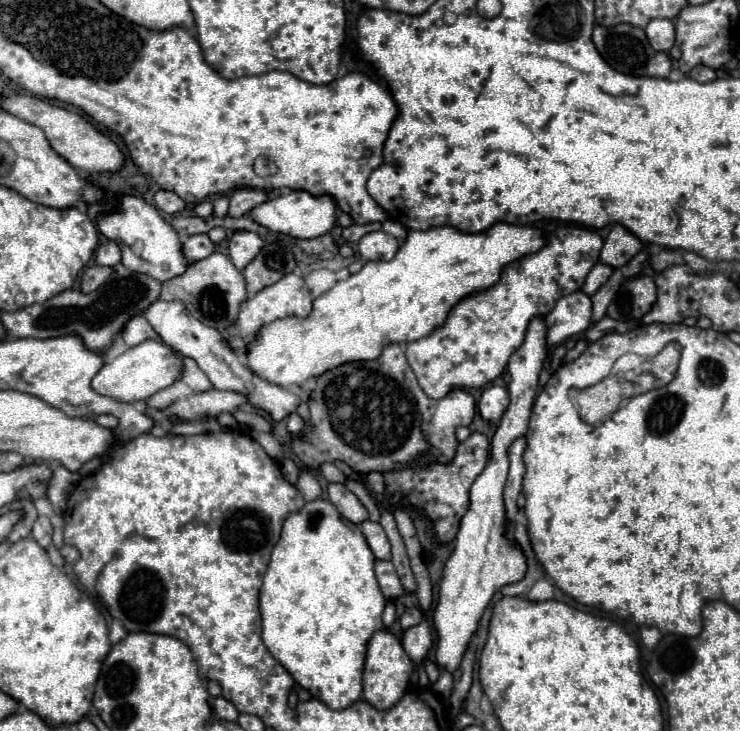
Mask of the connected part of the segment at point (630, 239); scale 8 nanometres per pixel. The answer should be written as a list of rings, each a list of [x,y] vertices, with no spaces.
[[[615,224],[601,248],[599,260],[601,264],[607,264],[611,268],[621,268],[641,250],[643,250],[641,240],[637,240],[637,236],[633,236],[621,224]]]

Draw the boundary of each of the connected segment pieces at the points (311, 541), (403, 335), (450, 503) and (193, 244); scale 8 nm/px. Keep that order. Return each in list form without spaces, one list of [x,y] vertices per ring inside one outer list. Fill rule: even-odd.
[[[317,498],[313,502],[305,502],[305,506],[299,512],[293,512],[285,518],[283,522],[283,530],[281,530],[281,538],[275,544],[273,552],[271,552],[271,562],[267,566],[267,572],[263,576],[263,586],[261,586],[261,594],[259,594],[259,604],[261,604],[261,620],[263,620],[263,642],[267,646],[267,650],[273,654],[273,658],[305,688],[309,690],[315,698],[323,700],[329,708],[333,710],[341,710],[347,708],[349,704],[357,702],[363,690],[363,664],[365,664],[365,652],[367,652],[367,642],[369,638],[383,628],[383,608],[387,604],[387,600],[381,594],[381,588],[377,584],[375,578],[375,556],[363,536],[363,532],[355,526],[351,526],[339,512],[337,508],[327,500],[327,498]]]
[[[495,224],[493,228],[489,228],[487,232],[481,232],[477,236],[469,236],[469,234],[463,234],[463,232],[457,232],[455,228],[431,228],[431,230],[409,230],[407,234],[407,240],[401,244],[401,248],[397,250],[395,258],[389,260],[389,262],[367,262],[357,274],[351,274],[347,280],[343,282],[337,282],[331,290],[327,290],[325,294],[321,294],[319,298],[313,300],[313,310],[309,316],[305,318],[281,318],[281,320],[273,320],[269,324],[263,324],[261,330],[255,334],[255,340],[247,344],[247,366],[253,374],[257,374],[259,378],[263,378],[265,382],[269,384],[275,384],[275,386],[281,386],[281,388],[289,388],[289,386],[303,386],[309,378],[313,376],[321,376],[323,372],[327,370],[333,370],[341,364],[347,364],[347,362],[357,362],[357,360],[375,360],[381,356],[381,350],[387,346],[387,344],[399,344],[399,342],[413,342],[413,340],[419,340],[419,338],[425,338],[429,336],[429,332],[433,332],[433,328],[441,326],[445,322],[445,316],[449,314],[449,308],[453,308],[453,304],[457,304],[457,300],[473,294],[473,292],[479,292],[479,290],[485,290],[485,288],[491,288],[493,284],[497,284],[499,276],[501,276],[501,268],[505,264],[511,264],[513,260],[519,260],[521,256],[527,256],[529,252],[537,252],[537,248],[541,248],[541,244],[545,244],[545,238],[543,234],[537,230],[537,228],[527,228],[527,226],[515,226],[515,224]]]
[[[473,432],[465,442],[457,446],[457,452],[449,464],[431,462],[419,468],[403,468],[391,470],[385,474],[385,484],[389,492],[401,492],[401,504],[405,508],[417,506],[425,516],[429,516],[435,524],[435,536],[441,542],[451,542],[457,536],[461,518],[469,510],[469,490],[475,478],[483,472],[489,460],[489,440],[481,432]]]
[[[195,234],[189,236],[189,240],[183,244],[183,252],[189,262],[199,262],[215,252],[215,244],[209,240],[207,234]]]

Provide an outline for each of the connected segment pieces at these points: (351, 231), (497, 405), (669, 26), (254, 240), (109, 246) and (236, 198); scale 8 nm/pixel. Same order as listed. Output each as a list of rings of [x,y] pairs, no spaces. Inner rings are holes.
[[[375,222],[375,224],[353,224],[353,226],[349,226],[349,228],[345,228],[343,230],[343,238],[349,242],[349,244],[355,244],[361,236],[365,236],[365,234],[369,234],[369,232],[373,232],[373,230],[379,230],[381,228],[381,224],[379,222]]]
[[[489,386],[481,394],[479,412],[481,412],[483,420],[489,420],[489,422],[501,420],[507,406],[509,406],[509,394],[503,386]]]
[[[663,18],[651,20],[645,28],[645,34],[649,38],[649,44],[657,52],[669,52],[675,44],[675,28],[671,20],[663,20]]]
[[[235,232],[228,245],[231,262],[239,270],[243,270],[245,264],[249,264],[249,260],[253,260],[253,256],[257,256],[261,246],[263,246],[263,240],[255,232]]]
[[[107,242],[107,244],[99,246],[99,250],[95,254],[95,260],[101,266],[117,266],[121,262],[121,250],[115,242]]]
[[[239,188],[231,194],[231,206],[229,206],[229,216],[239,218],[251,212],[257,204],[263,204],[267,200],[267,194],[263,190],[255,188]]]

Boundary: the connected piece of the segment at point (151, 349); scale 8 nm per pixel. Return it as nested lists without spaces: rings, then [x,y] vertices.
[[[147,340],[135,348],[129,348],[127,352],[119,354],[113,362],[103,364],[103,368],[91,380],[91,388],[101,396],[109,396],[119,402],[131,404],[137,400],[145,400],[145,398],[153,396],[155,392],[171,386],[175,380],[179,380],[179,376],[181,376],[181,362],[175,356],[175,352],[161,342]]]

